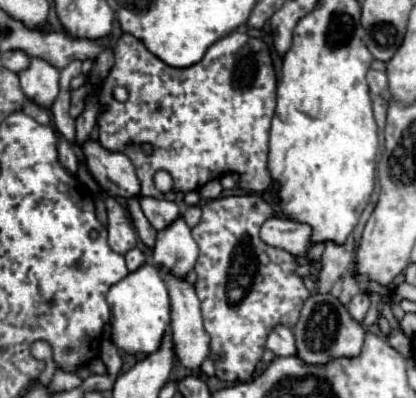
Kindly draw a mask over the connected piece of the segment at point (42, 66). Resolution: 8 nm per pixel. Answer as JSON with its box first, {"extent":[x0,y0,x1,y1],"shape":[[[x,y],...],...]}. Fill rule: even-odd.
{"extent":[19,58,59,108],"shape":[[[31,58],[31,66],[19,72],[23,94],[41,108],[51,108],[59,94],[59,70],[49,62]]]}

